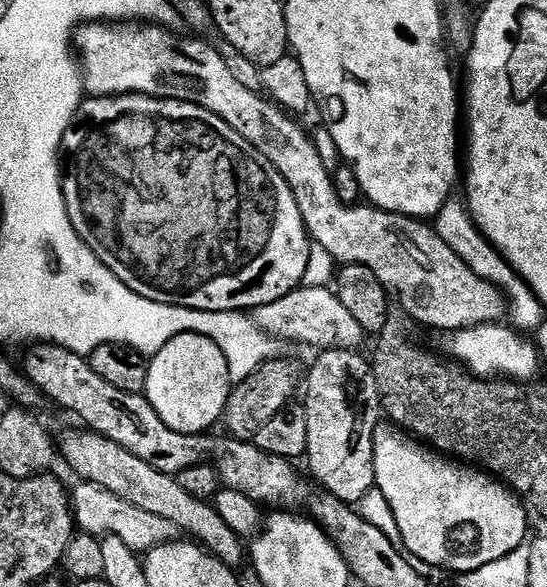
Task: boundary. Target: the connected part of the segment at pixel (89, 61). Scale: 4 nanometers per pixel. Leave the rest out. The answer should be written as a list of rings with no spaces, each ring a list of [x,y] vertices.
[[[91,21],[81,24],[73,36],[72,43],[76,48],[82,72],[82,86],[85,94],[90,97],[108,97],[109,95],[148,95],[155,99],[179,99],[182,103],[194,103],[218,115],[244,141],[248,141],[288,181],[292,193],[296,197],[296,205],[300,205],[300,217],[304,217],[306,232],[311,240],[318,243],[338,262],[338,265],[355,263],[364,265],[364,269],[372,269],[376,277],[384,285],[387,295],[395,304],[398,303],[418,323],[426,327],[435,327],[438,331],[453,333],[464,327],[479,327],[485,323],[502,323],[508,315],[506,297],[496,285],[484,281],[484,277],[476,277],[472,269],[444,241],[429,222],[414,219],[410,215],[397,215],[391,211],[381,211],[373,205],[350,206],[337,196],[334,188],[334,177],[324,169],[324,164],[317,151],[317,145],[309,134],[302,132],[297,118],[283,111],[277,103],[265,94],[244,89],[228,65],[224,65],[224,57],[220,57],[217,46],[210,47],[205,38],[181,39],[173,35],[173,30],[161,25],[107,25],[102,21]]]

